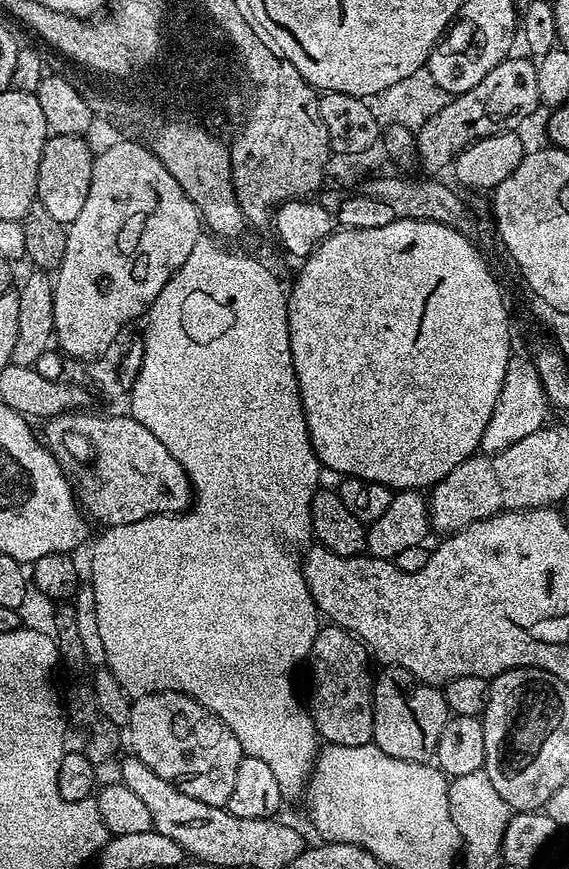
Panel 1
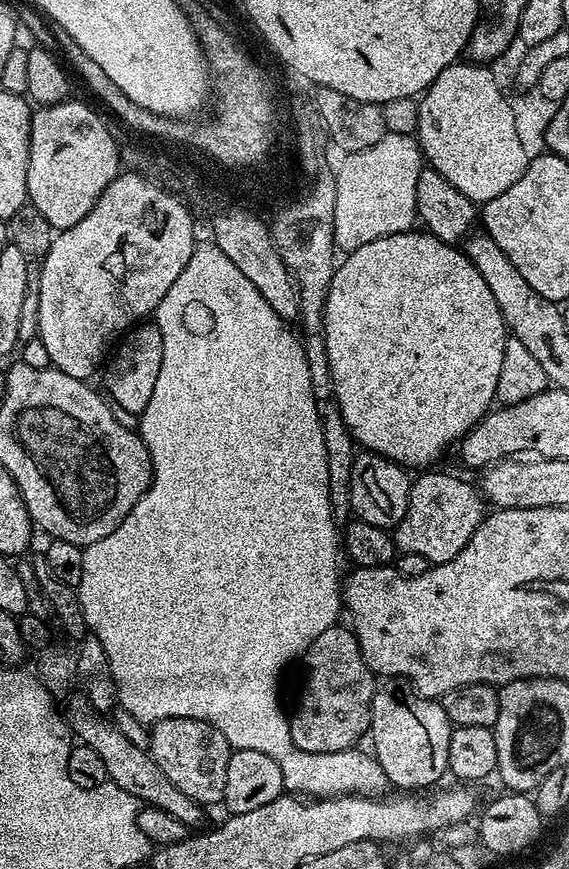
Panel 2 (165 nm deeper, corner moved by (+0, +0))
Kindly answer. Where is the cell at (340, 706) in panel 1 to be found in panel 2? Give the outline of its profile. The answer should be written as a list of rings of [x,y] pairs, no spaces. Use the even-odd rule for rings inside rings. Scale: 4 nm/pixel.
[[[348,626],[326,630],[320,637],[314,638],[302,657],[303,664],[304,681],[300,684],[300,697],[296,700],[296,709],[291,709],[288,717],[290,738],[294,738],[294,746],[310,754],[330,754],[359,745],[359,740],[363,736],[365,739],[372,722],[372,695],[376,693],[378,684],[372,681],[374,673],[364,660],[356,633]]]

